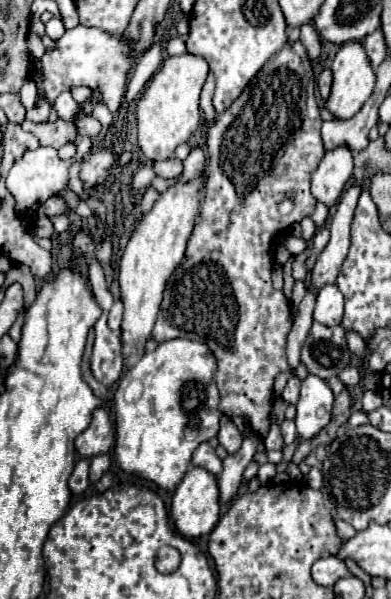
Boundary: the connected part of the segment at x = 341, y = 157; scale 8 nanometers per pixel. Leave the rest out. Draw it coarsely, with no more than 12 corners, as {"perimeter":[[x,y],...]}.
{"perimeter":[[347,145],[325,151],[311,193],[335,205],[353,175]]}

